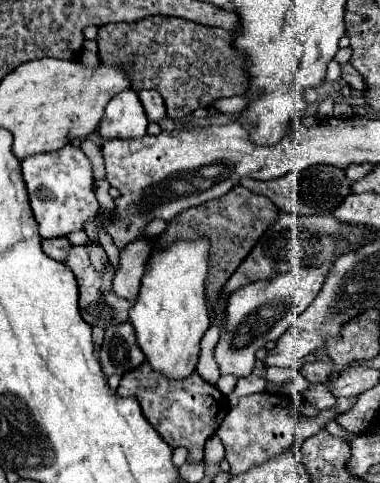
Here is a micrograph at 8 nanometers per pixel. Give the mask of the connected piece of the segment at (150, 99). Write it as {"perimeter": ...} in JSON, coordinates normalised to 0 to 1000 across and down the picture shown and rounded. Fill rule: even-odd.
{"perimeter":[[[371,188],[366,193],[366,205],[382,222],[382,234],[392,242],[392,251],[418,251],[434,242],[434,213],[429,213],[429,201],[408,188]]]}

